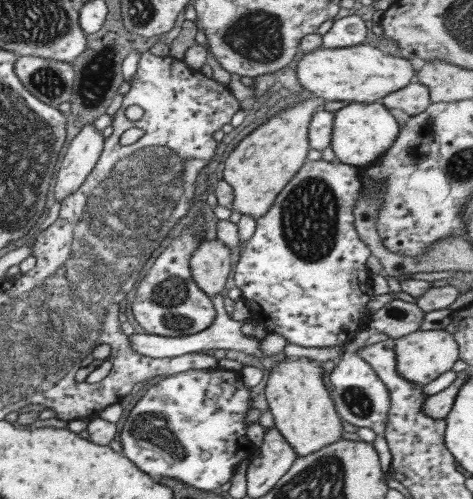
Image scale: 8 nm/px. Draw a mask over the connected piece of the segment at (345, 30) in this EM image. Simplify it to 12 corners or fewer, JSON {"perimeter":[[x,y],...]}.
{"perimeter":[[345,16],[321,35],[322,48],[347,48],[367,36],[365,17]]}

